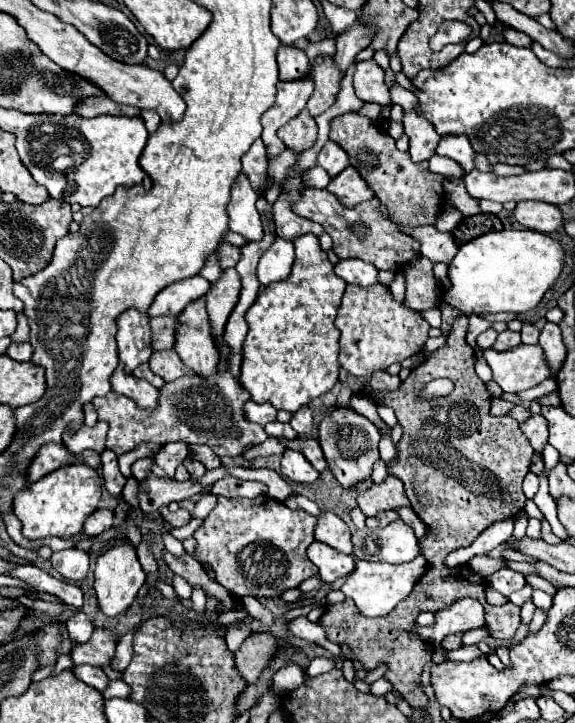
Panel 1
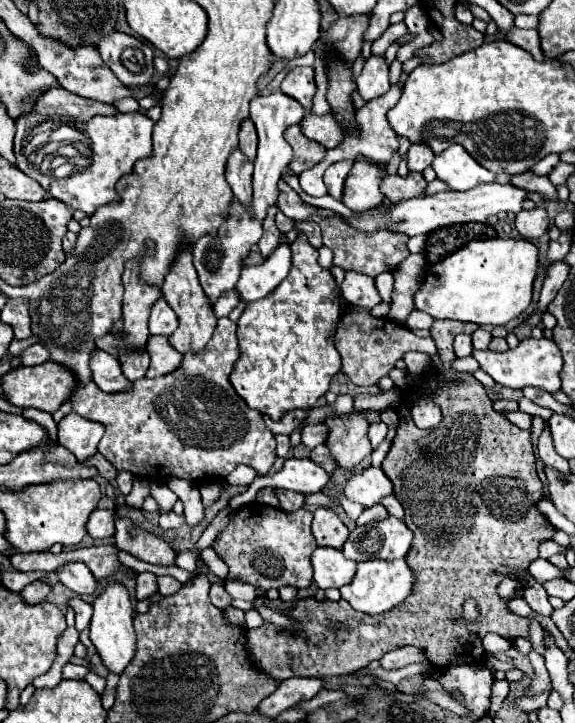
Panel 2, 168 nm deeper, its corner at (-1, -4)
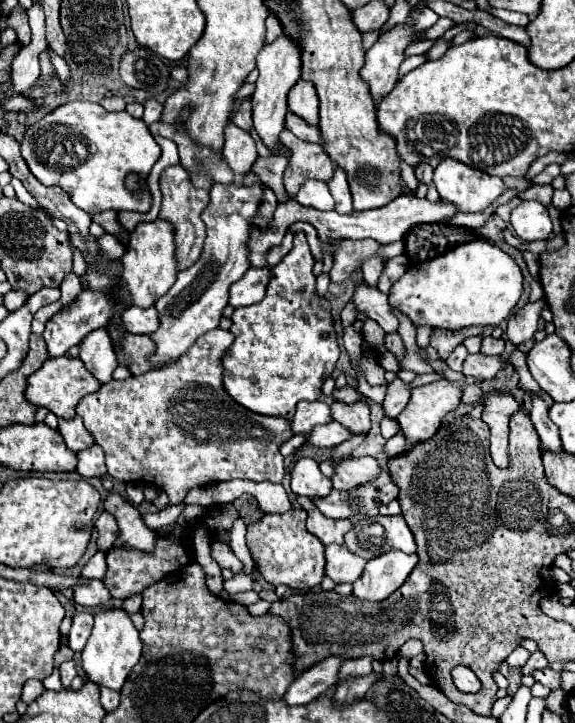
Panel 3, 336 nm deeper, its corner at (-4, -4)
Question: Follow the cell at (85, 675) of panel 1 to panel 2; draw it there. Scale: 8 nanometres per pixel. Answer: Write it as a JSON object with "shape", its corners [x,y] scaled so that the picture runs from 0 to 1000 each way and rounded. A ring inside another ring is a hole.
{"shape":[[[118,917],[118,920],[108,923],[108,939],[146,939],[150,931],[153,931],[153,925],[143,923],[143,920]]]}

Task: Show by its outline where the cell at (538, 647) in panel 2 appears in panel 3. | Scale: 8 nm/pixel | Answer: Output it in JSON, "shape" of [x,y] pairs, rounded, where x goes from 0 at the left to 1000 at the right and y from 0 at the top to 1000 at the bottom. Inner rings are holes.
{"shape":[[[930,900],[930,903],[923,903],[923,909],[920,909],[920,914],[913,917],[913,923],[906,925],[906,934],[920,934],[923,928],[930,928],[930,925],[944,925],[944,923],[951,923],[955,917],[951,917],[951,911],[948,911],[948,906],[941,903],[941,900]]]}

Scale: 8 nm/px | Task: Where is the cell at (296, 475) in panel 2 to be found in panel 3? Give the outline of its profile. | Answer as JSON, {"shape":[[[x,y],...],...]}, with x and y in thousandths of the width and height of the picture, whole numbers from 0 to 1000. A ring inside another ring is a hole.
{"shape":[[[520,635],[506,651],[506,679],[537,690],[565,687],[576,679],[576,665],[555,651],[544,635]]]}

